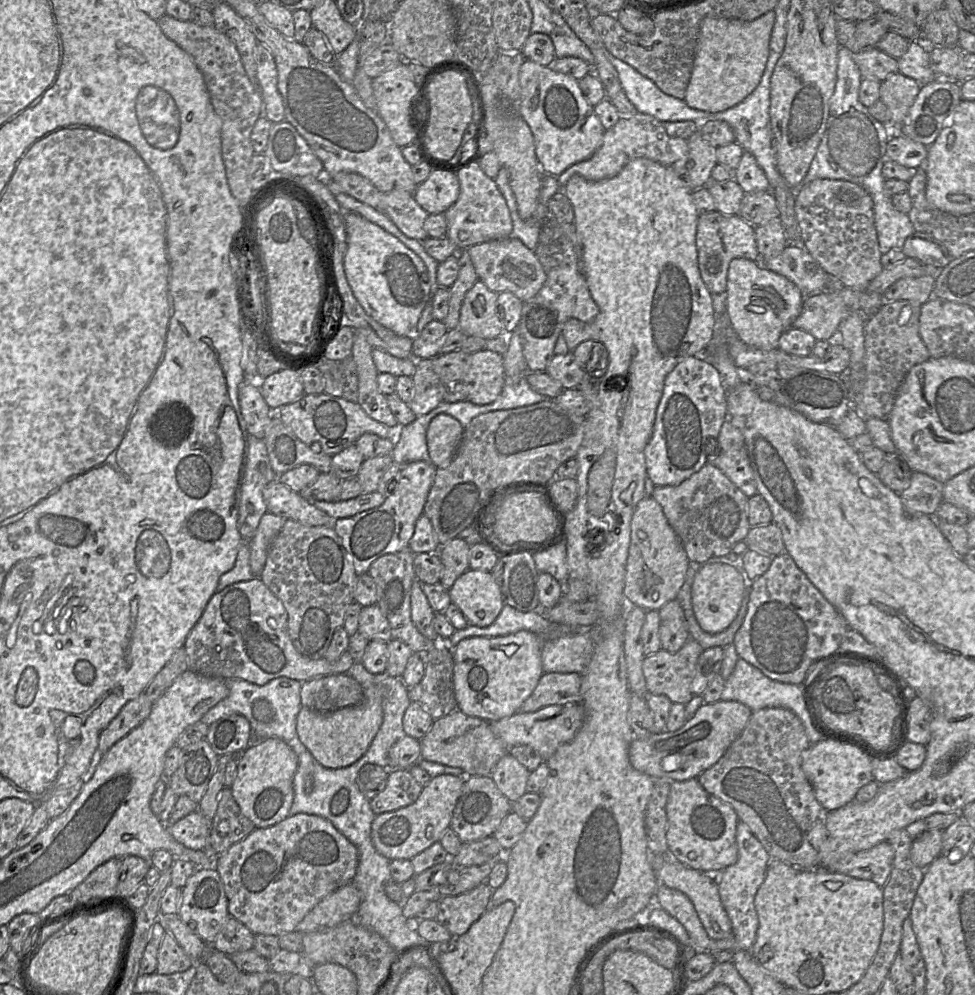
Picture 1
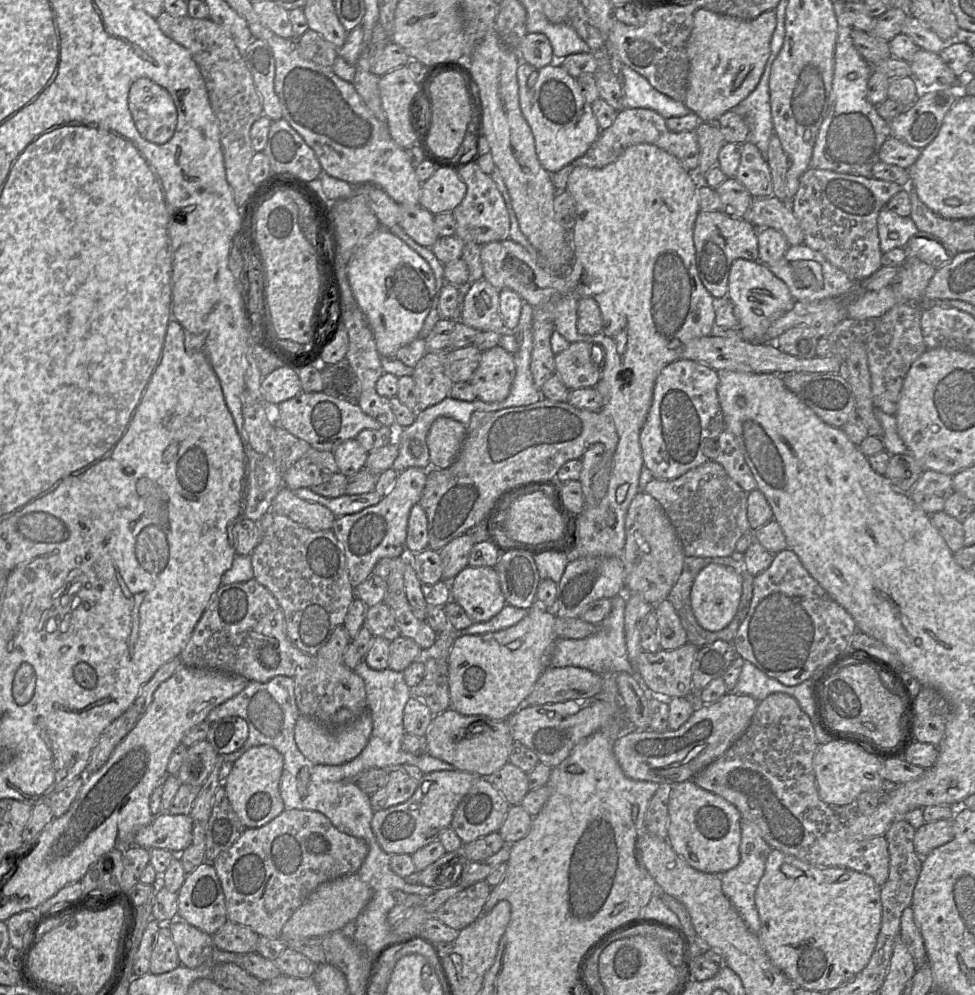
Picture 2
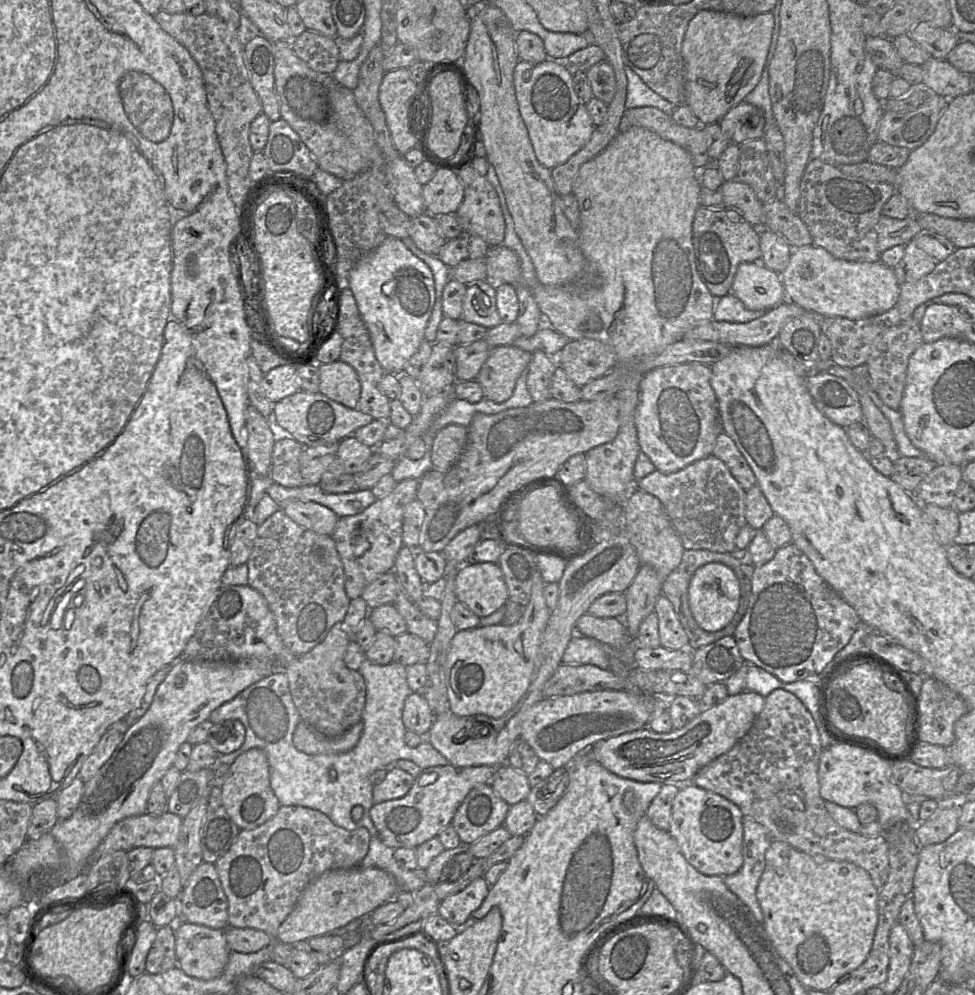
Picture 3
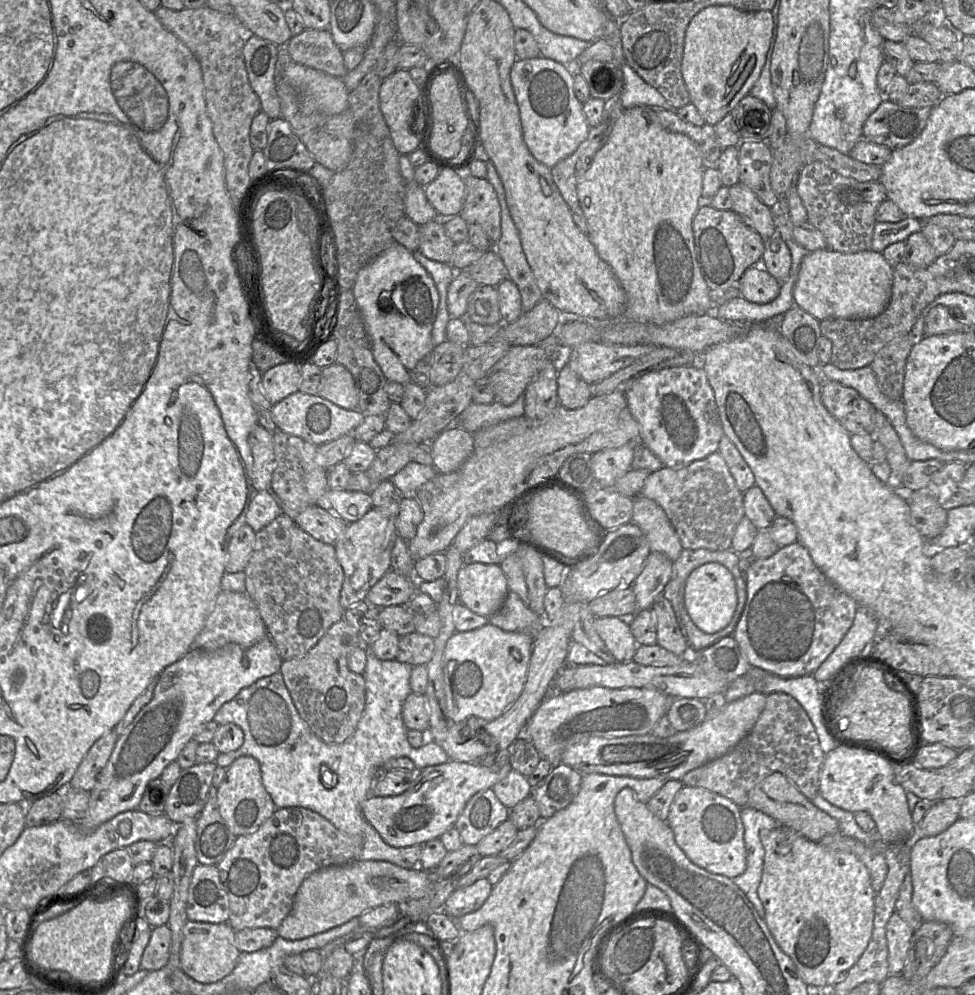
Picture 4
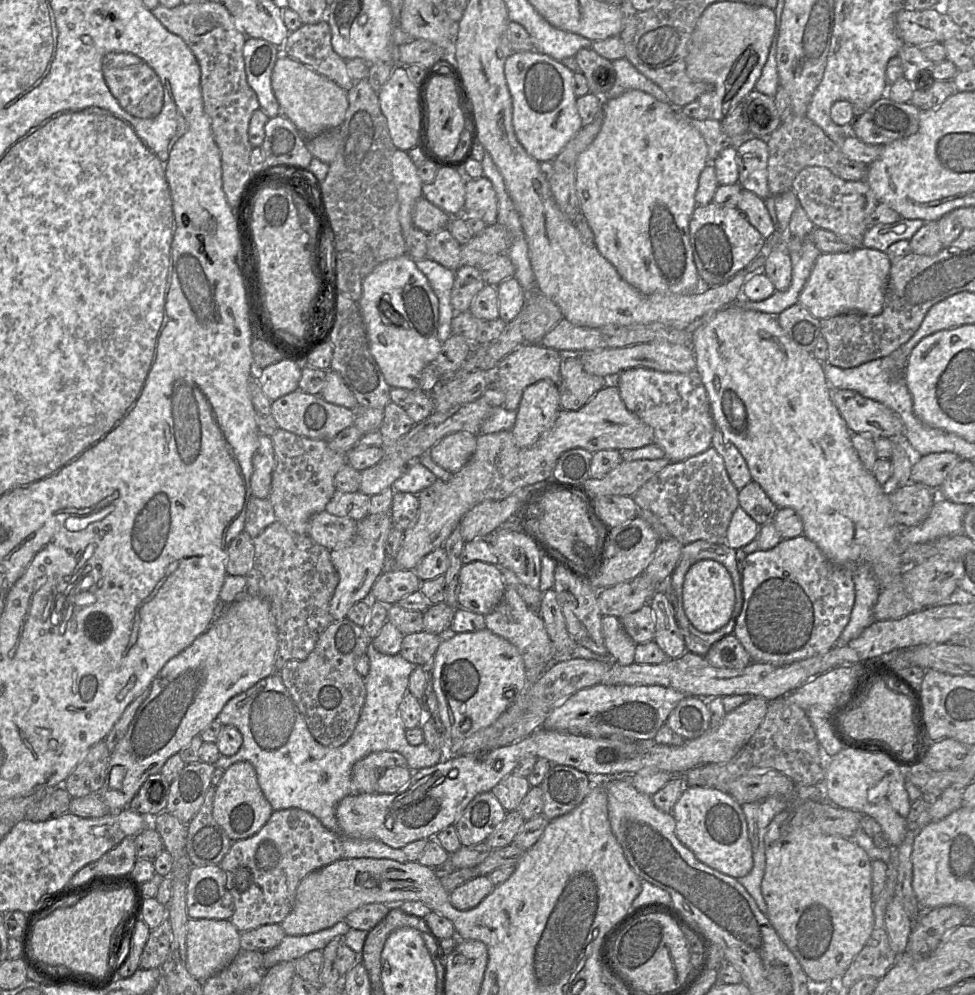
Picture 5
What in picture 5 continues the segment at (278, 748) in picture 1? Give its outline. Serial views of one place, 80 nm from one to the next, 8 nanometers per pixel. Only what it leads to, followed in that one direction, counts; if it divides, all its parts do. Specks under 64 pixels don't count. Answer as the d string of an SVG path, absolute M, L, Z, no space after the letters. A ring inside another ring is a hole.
M238 761L226 768L215 788L212 815L232 841L257 833L274 811L258 784L254 766L248 761Z

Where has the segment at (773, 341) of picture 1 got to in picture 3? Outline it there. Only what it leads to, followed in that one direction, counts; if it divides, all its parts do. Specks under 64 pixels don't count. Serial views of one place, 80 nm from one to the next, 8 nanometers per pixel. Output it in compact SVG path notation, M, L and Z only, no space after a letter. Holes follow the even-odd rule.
M741 263L733 278L731 293L753 311L768 311L786 301L780 275L762 263Z

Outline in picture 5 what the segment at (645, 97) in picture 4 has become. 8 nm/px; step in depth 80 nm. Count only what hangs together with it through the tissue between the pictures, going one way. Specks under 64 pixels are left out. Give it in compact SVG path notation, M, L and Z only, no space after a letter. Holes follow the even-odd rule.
M626 58L611 60L616 72L613 87L602 96L603 100L616 98L627 90L644 91L663 103L671 103L665 92L654 82L641 74Z

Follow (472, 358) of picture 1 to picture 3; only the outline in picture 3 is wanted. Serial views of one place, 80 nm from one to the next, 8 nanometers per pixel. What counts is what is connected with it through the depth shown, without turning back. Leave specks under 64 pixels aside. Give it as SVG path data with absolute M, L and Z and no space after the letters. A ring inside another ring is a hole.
M513 345L492 348L475 379L482 388L484 398L495 403L508 400L531 358L532 353Z

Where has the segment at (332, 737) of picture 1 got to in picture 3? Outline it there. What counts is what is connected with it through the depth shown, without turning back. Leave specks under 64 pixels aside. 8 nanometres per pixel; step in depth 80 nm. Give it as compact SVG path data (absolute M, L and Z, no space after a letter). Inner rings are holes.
M362 720L348 729L338 738L327 738L316 732L303 721L297 725L293 734L294 746L310 755L339 754L353 749L363 732Z

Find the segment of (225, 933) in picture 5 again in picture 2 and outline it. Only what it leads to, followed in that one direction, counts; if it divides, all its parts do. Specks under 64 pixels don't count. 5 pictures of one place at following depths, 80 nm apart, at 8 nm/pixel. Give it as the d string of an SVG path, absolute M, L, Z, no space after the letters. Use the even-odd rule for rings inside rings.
M175 919L168 923L181 965L197 968L210 960L215 948L211 935Z

